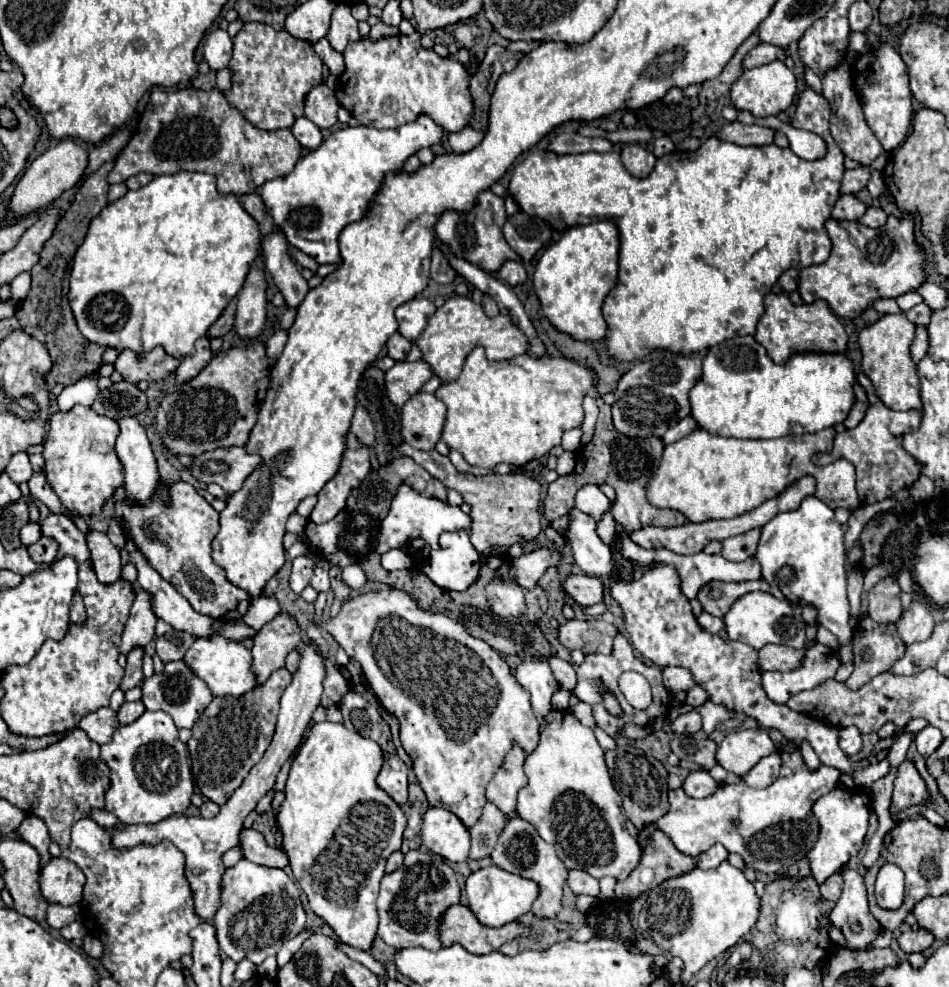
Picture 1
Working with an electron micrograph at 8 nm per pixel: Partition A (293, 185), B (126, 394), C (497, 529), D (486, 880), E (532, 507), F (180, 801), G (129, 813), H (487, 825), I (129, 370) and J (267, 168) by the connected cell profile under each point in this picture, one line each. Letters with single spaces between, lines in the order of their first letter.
A
B
C E
D
F G
H
I
J

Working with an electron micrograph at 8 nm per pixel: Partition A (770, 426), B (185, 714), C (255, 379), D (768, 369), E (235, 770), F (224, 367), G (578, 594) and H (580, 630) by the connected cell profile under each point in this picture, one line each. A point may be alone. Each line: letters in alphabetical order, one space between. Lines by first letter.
A D
B
C F
E
G
H

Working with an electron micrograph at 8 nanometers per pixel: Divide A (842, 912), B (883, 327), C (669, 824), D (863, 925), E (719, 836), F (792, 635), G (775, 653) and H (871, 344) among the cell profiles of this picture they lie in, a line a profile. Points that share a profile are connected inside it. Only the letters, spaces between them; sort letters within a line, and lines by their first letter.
A D
B H
C E
F
G

